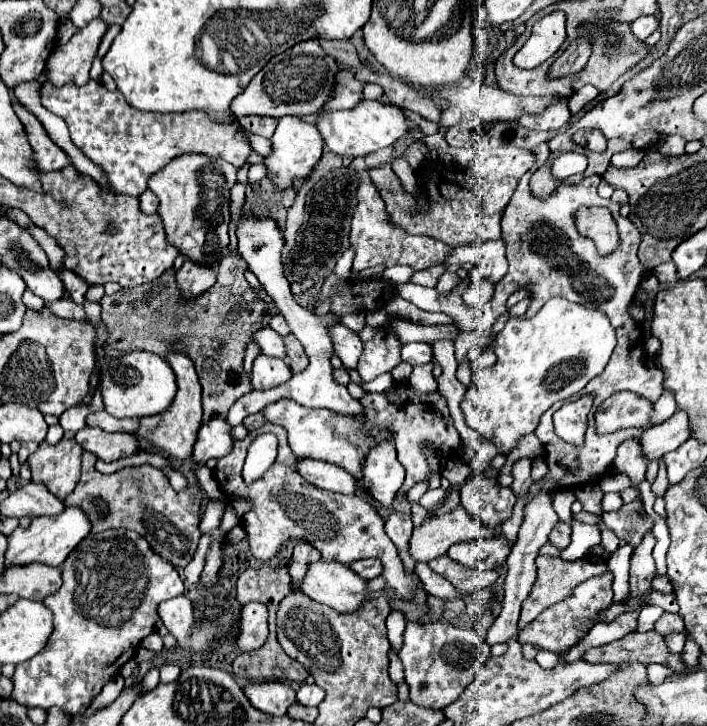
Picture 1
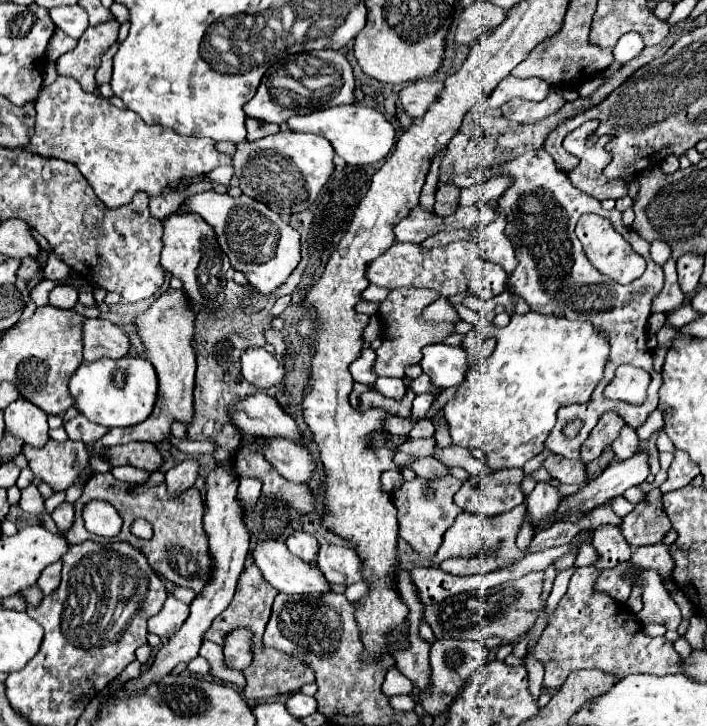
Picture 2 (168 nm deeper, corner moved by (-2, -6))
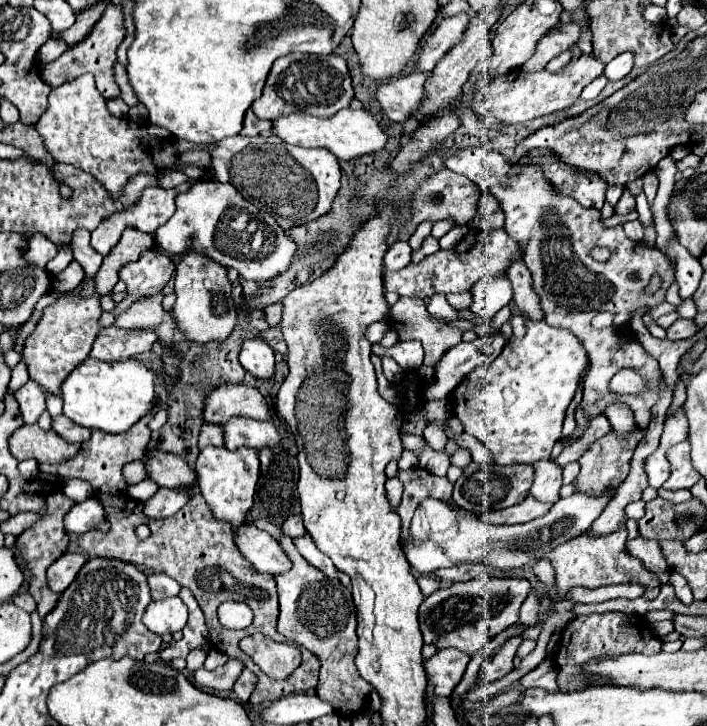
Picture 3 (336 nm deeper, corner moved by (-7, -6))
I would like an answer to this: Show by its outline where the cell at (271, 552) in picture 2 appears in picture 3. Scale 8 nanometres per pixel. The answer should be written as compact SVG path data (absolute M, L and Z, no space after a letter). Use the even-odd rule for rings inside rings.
M254 525L240 527L240 535L236 537L236 547L260 573L276 577L292 569L292 561L280 547L278 539L274 539L268 531L262 531Z

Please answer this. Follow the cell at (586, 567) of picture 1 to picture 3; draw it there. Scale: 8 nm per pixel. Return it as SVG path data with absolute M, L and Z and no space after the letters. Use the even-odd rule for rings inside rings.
M476 577L472 581L446 585L432 597L426 597L420 605L420 631L424 635L424 643L434 643L438 649L456 647L460 651L468 651L468 655L476 655L484 643L518 623L518 613L528 593L530 581L506 577Z

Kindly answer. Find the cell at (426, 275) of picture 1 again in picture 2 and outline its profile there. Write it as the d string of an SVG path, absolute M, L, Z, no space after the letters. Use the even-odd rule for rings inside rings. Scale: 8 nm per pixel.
M407 287L407 289L395 289L387 295L387 299L381 303L381 317L385 321L385 331L383 331L383 345L377 349L377 363L375 363L375 373L379 377L405 377L405 367L411 363L419 363L423 353L421 349L431 343L443 343L445 337L453 333L453 323L423 323L417 319L417 315L439 295L433 289L417 289L417 287Z

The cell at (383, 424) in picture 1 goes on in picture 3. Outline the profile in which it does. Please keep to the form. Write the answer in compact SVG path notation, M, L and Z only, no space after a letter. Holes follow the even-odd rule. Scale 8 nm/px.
M226 383L216 387L208 395L204 407L204 419L208 423L224 425L232 417L272 421L272 409L266 405L266 399L258 389Z

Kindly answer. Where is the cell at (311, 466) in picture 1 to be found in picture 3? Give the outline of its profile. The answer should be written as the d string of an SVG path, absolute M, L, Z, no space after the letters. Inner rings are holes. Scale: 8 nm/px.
M232 419L224 427L226 447L236 451L240 447L252 447L262 451L264 447L274 449L280 445L280 433L272 423L260 423L254 419Z

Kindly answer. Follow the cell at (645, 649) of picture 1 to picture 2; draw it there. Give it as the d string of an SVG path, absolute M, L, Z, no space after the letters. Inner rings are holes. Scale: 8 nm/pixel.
M579 567L563 599L557 603L557 611L551 613L551 619L533 649L533 655L545 665L543 685L559 691L567 675L579 669L599 669L603 673L625 679L633 673L651 673L663 676L675 673L679 653L673 649L665 637L649 637L643 633L643 625L637 621L627 607L613 601L611 597L597 593L593 589L599 569Z

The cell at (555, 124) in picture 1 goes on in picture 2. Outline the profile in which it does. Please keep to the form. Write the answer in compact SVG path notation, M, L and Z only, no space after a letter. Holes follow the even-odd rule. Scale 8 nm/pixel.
M549 93L539 103L515 97L501 105L501 113L505 119L511 119L517 123L533 123L533 121L539 121L539 119L555 113L563 105L565 105L565 99L559 93Z

